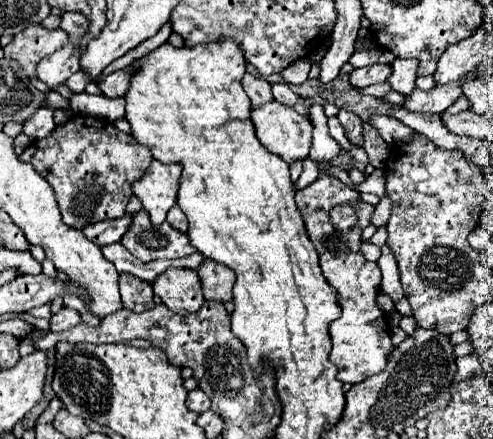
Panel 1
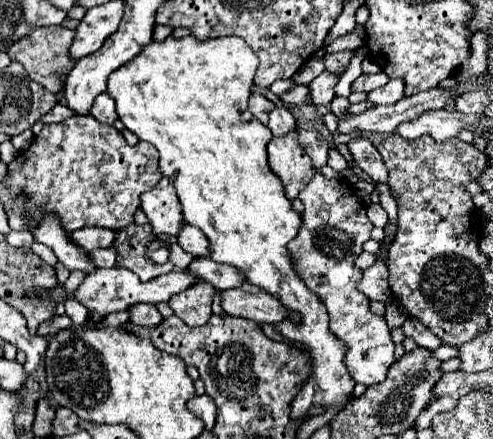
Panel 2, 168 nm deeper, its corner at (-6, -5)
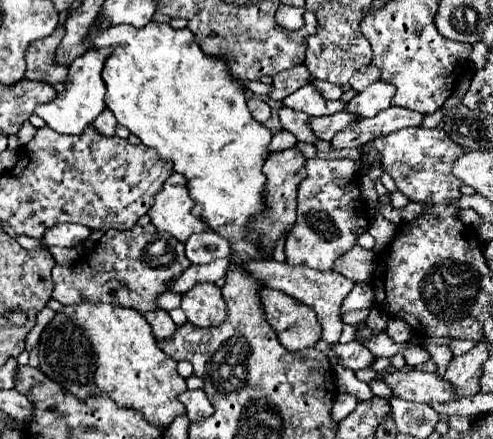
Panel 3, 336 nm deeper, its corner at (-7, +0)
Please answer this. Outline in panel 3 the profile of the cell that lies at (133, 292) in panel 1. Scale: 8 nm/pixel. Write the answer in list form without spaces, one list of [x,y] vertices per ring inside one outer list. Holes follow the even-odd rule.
[[[163,309],[149,311],[149,313],[145,315],[145,319],[149,321],[149,325],[151,325],[151,329],[153,329],[153,335],[155,335],[157,339],[169,339],[169,337],[173,337],[173,333],[175,333],[175,329],[177,329],[177,325],[171,321],[169,313],[163,311]]]

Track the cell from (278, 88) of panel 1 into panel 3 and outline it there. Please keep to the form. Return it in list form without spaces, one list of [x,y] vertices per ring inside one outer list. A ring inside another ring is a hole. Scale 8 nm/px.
[[[277,131],[277,133],[273,133],[273,139],[271,139],[271,143],[267,145],[267,153],[265,153],[265,155],[277,153],[277,151],[285,151],[285,149],[293,147],[295,143],[297,143],[297,141],[295,141],[295,135],[293,135],[293,133]]]

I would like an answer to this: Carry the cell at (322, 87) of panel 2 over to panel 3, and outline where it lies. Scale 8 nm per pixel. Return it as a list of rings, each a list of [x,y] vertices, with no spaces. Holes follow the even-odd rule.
[[[307,85],[297,89],[295,93],[291,93],[289,97],[283,99],[283,105],[295,109],[295,111],[303,111],[311,117],[319,117],[319,115],[331,115],[337,113],[346,106],[346,102],[341,100],[327,100],[319,95],[319,91],[315,91],[315,87]]]

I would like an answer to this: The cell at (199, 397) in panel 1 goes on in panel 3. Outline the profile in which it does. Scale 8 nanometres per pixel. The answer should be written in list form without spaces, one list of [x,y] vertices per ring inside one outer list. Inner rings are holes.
[[[197,389],[197,391],[183,391],[179,395],[179,401],[185,405],[187,409],[187,415],[191,421],[199,421],[199,419],[205,419],[213,413],[213,405],[209,403],[207,395],[203,389]]]

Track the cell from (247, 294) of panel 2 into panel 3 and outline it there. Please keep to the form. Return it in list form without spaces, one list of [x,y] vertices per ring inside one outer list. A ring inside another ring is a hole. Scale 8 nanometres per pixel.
[[[263,289],[261,297],[267,321],[275,329],[285,349],[293,353],[313,347],[317,341],[321,341],[321,325],[311,307],[275,289]]]

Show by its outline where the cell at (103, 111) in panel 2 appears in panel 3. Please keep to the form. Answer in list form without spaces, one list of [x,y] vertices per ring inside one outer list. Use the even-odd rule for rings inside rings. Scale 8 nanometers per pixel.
[[[105,109],[97,119],[95,119],[95,123],[93,123],[93,127],[95,127],[95,131],[99,133],[99,135],[105,135],[105,137],[113,137],[115,135],[115,127],[117,127],[117,121],[115,121],[115,117],[113,117],[113,113],[109,111],[109,109]]]

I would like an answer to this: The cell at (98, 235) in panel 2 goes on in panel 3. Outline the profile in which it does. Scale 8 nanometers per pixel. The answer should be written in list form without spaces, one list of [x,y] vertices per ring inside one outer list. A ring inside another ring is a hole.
[[[63,223],[63,225],[53,225],[51,229],[47,229],[47,233],[41,237],[41,243],[47,245],[47,247],[51,247],[51,245],[57,245],[57,247],[77,247],[89,235],[91,235],[91,229],[87,229],[83,225]]]

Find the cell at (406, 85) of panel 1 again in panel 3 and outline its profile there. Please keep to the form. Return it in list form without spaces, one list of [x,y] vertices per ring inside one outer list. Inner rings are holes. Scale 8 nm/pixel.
[[[383,81],[371,83],[371,85],[367,85],[367,89],[357,93],[347,103],[347,109],[343,109],[343,111],[357,115],[357,117],[375,117],[379,111],[391,107],[393,93],[395,93],[395,89],[389,83],[383,83]]]

